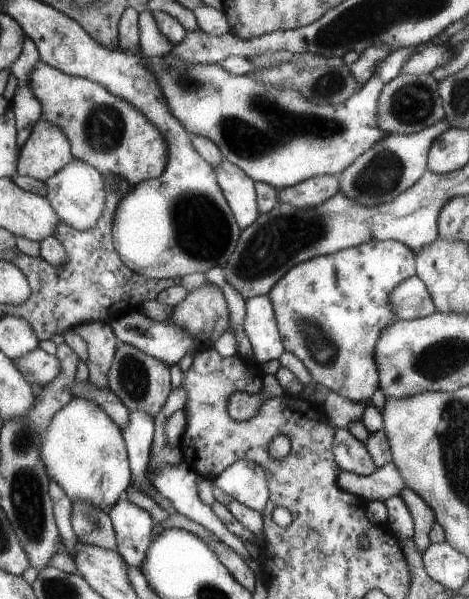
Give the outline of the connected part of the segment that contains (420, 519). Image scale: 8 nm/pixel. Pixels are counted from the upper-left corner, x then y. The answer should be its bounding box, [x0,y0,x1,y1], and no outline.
[399,487,436,553]

